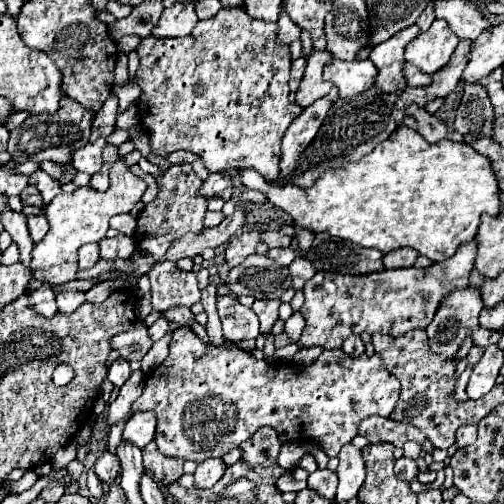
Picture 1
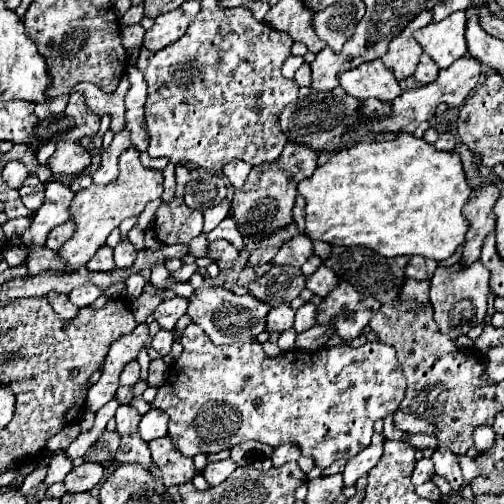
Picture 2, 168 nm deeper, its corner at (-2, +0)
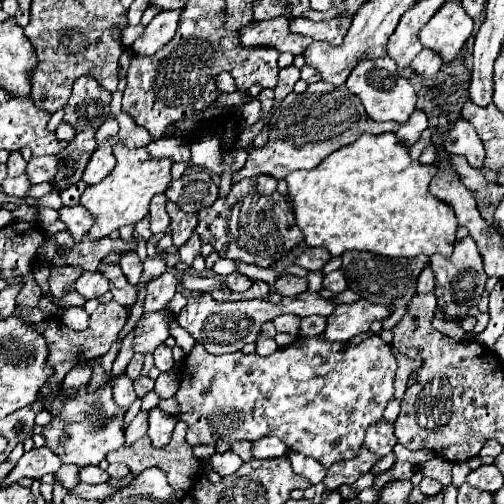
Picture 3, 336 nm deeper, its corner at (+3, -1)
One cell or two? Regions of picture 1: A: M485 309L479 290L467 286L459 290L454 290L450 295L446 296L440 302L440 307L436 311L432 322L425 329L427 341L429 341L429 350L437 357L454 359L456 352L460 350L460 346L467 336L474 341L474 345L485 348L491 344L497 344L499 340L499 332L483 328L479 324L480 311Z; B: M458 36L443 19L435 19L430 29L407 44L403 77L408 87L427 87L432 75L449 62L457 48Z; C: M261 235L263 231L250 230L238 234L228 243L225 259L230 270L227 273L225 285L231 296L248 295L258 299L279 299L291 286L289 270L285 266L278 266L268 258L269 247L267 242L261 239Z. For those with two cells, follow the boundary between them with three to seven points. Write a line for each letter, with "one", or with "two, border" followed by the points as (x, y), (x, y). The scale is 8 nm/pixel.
A: one
B: two, border (405, 63), (413, 64), (422, 72), (431, 75)
C: two, border (266, 255), (251, 253), (230, 269)

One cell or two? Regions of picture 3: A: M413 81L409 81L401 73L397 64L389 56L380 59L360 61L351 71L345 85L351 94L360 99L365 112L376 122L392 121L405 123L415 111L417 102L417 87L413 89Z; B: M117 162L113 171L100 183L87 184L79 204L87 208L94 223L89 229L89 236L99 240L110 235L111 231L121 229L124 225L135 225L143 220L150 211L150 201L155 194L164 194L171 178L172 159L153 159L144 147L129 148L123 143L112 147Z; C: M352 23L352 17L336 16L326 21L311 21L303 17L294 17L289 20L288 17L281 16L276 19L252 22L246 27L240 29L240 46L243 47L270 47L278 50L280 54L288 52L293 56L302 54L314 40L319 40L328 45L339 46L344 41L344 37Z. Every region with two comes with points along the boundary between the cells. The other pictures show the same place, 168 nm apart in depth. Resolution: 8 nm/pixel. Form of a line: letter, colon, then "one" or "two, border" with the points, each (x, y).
A: one
B: one
C: two, border (290, 20), (289, 29), (292, 32), (307, 35), (314, 39)

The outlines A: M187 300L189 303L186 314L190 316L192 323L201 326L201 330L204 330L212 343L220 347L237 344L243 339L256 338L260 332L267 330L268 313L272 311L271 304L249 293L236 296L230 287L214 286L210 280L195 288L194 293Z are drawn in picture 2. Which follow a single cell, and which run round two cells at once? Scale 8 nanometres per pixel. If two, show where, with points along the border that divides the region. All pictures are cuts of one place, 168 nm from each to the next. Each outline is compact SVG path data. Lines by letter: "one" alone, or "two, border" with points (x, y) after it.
A: one

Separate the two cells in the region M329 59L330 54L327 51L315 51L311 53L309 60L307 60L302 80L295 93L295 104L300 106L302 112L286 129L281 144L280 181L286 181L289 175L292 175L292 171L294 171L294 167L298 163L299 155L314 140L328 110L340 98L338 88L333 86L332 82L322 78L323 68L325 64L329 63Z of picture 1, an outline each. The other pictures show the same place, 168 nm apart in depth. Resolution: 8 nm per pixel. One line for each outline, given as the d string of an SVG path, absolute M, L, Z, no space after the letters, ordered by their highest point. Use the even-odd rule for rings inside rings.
M315 51L311 53L305 66L305 71L296 91L295 104L300 109L308 108L323 98L333 88L332 82L322 78L323 68L329 63L330 54L327 51Z
M333 86L326 96L318 99L308 108L303 108L298 117L286 129L281 144L280 181L286 181L289 175L292 175L299 155L314 140L328 110L339 98L338 88Z

